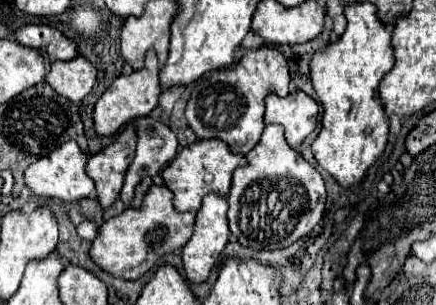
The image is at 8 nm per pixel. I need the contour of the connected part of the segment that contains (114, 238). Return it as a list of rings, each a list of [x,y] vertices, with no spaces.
[[[151,186],[141,202],[141,208],[127,208],[103,222],[89,250],[91,260],[113,278],[137,280],[153,270],[163,256],[183,248],[193,234],[195,214],[177,212],[171,198],[173,194],[165,186]]]

